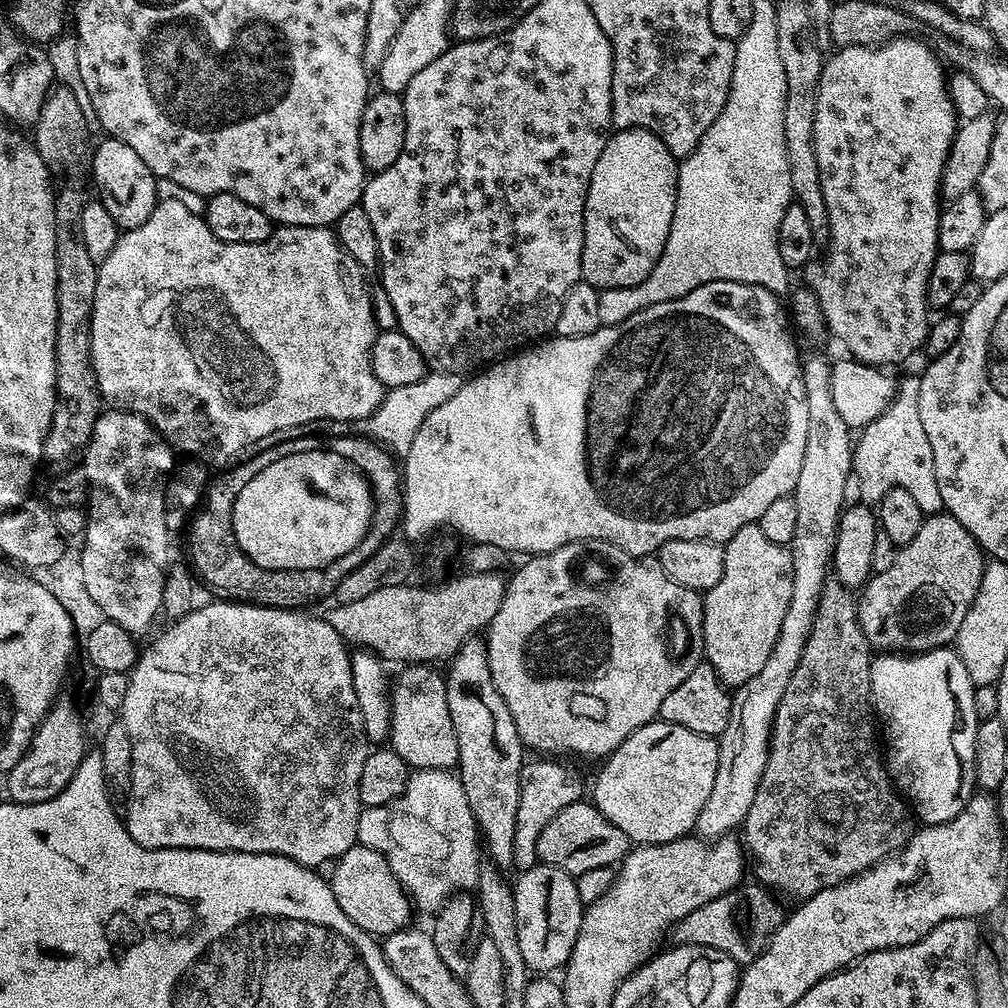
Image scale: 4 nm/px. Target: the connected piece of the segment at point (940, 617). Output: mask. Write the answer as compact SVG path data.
M945 511L925 515L914 542L897 551L890 570L869 576L859 593L858 622L869 645L884 654L915 654L951 645L966 610L972 608L985 563L984 549L958 518Z

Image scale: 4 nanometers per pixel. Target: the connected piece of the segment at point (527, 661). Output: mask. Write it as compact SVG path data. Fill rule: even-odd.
M574 540L558 546L558 550L525 560L528 561L512 577L507 577L502 606L486 629L494 686L498 686L498 694L510 706L525 749L533 748L536 754L577 752L580 756L607 758L631 732L657 719L662 698L702 663L704 602L701 593L674 582L660 569L659 563L631 556L608 540ZM588 564L598 564L602 576L588 578ZM674 622L680 622L686 632L682 658L678 658L681 653L668 640Z

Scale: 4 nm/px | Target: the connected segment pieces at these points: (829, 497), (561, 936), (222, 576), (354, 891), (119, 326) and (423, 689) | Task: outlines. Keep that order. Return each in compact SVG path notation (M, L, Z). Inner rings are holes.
M807 356L802 360L804 370L804 389L806 390L806 410L808 411L808 429L806 430L806 454L802 458L802 470L798 474L798 482L796 490L792 493L792 501L794 506L798 506L794 525L794 538L790 545L792 553L792 589L790 590L790 606L786 606L786 618L782 618L782 630L778 630L778 638L773 640L772 649L770 650L770 658L766 658L766 666L762 666L762 670L758 670L758 674L754 674L750 678L750 682L746 682L742 687L735 689L732 696L732 713L730 714L730 722L726 726L726 730L718 737L718 770L714 774L714 790L710 790L710 798L706 798L706 803L702 806L702 810L698 810L698 818L696 819L695 831L704 838L719 838L733 833L739 829L744 823L746 814L750 810L750 802L754 802L756 791L758 790L758 782L762 782L762 774L766 770L766 758L768 757L768 743L772 737L772 723L774 722L774 714L778 710L778 702L782 702L782 694L786 694L786 685L790 683L790 674L794 674L794 670L798 666L798 662L802 658L802 650L806 650L806 638L810 638L810 630L814 626L814 614L818 610L818 602L820 595L824 589L824 585L830 578L830 563L832 561L832 551L834 550L834 542L836 541L836 531L838 530L838 522L840 514L846 507L846 499L848 488L850 492L850 477L852 471L852 450L854 447L854 436L850 431L849 426L842 420L842 416L835 409L834 400L831 397L831 370L832 365L829 358L824 356Z
M536 863L533 868L523 869L520 877L514 880L514 918L518 922L518 950L522 950L522 962L536 974L552 974L552 971L563 969L568 963L574 942L578 938L578 930L582 926L586 907L578 894L576 877L566 870L558 870L558 866Z
M314 435L281 440L284 441L277 448L261 447L259 449L261 452L257 456L252 456L249 460L241 459L239 462L225 467L221 471L224 472L221 476L213 475L209 479L207 488L204 489L204 498L200 507L196 509L186 528L189 556L187 559L190 561L195 575L203 583L205 580L210 587L225 592L228 595L225 597L236 602L259 606L264 600L264 576L260 580L258 571L254 574L254 570L250 572L248 568L244 568L244 566L250 566L252 559L240 551L240 547L236 545L236 535L232 532L232 511L242 486L246 486L246 482L250 482L250 478L254 478L254 474L262 474L262 470L266 470L266 466L270 466L270 462L278 462L280 456L289 456L298 453L299 448L308 448L312 447L312 444L316 444Z
M357 842L335 861L333 868L336 869L330 875L332 893L334 898L338 898L338 906L342 906L342 914L346 914L354 926L377 938L409 927L411 920L408 919L414 913L414 905L378 850L370 850L365 844Z
M160 200L160 201L159 201L159 203L157 203L157 206L156 206L156 209L155 209L155 210L154 210L154 214L150 214L150 218L146 218L146 222L142 222L142 226L138 226L138 227L137 227L137 228L129 228L129 229L127 229L127 231L125 231L125 232L124 232L124 233L123 233L123 235L121 235L121 237L120 237L120 241L119 241L119 243L117 243L117 244L116 244L116 246L115 246L115 248L114 248L114 254L110 254L110 258L106 258L106 259L105 259L105 260L104 260L104 262L103 262L103 264L101 264L101 265L99 265L99 268L98 268L98 271L97 271L97 273L96 273L96 289L95 289L95 290L94 290L94 310L93 310L93 311L92 311L92 365L93 365L93 366L94 366L94 374L95 374L95 375L96 375L96 377L97 377L97 378L98 378L98 390L99 390L99 391L100 391L100 394L101 394L101 397L103 397L103 399L104 399L104 400L105 400L105 401L107 401L107 403L108 403L108 400L109 400L109 402L110 402L110 403L112 403L112 404L109 404L109 405L111 405L111 407L112 407L112 408L113 408L113 409L116 409L116 410L123 410L123 411L125 411L125 412L137 412L137 414L139 414L139 416L140 416L140 417L142 417L142 418L143 418L143 420L149 420L149 421L150 421L150 423L151 423L151 424L152 424L152 425L154 425L154 426L155 426L155 428L157 428L157 430L159 430L159 431L160 431L160 436L161 436L161 438L162 438L162 439L164 439L164 440L165 440L165 442L166 442L166 443L167 443L167 444L169 444L169 445L170 445L170 446L171 446L171 447L172 447L172 448L173 448L173 449L175 449L175 451L176 451L176 452L177 452L177 453L180 453L180 452L185 452L185 453L184 453L184 454L183 454L183 455L184 455L184 456L185 456L185 457L188 457L188 458L195 458L195 459L197 459L197 460L199 460L199 461L201 461L201 462L203 462L203 463L205 463L205 464L207 464L207 465L209 465L209 466L215 466L215 464L220 464L220 465L219 465L219 466L228 466L228 465L231 465L231 464L232 464L232 463L233 463L233 461L235 461L235 460L236 460L236 459L237 459L237 457L239 457L239 456L240 456L240 455L241 455L241 453L240 453L240 454L239 454L239 452L240 452L240 451L242 451L242 450L243 450L243 448L248 448L248 447L250 447L250 446L251 446L251 444L256 444L256 443L257 443L257 444L256 444L256 445L259 445L259 444L260 444L260 443L261 443L261 442L264 442L264 441L260 441L260 442L259 442L259 440L264 440L264 439L266 439L266 438L267 438L267 436L272 436L272 435L274 435L274 434L275 434L275 432L282 432L282 433L280 433L280 434L284 434L284 433L287 433L287 432L288 432L288 431L289 431L289 429L292 429L292 428L294 428L294 427L300 427L300 426L302 426L302 425L303 425L303 424L306 424L306 423L308 423L308 422L312 422L312 421L314 421L314 419L346 419L346 420L356 420L356 421L359 421L359 422L364 422L364 421L367 421L367 420L368 420L368 419L369 419L369 417L370 417L370 416L371 416L371 415L372 415L372 413L373 413L373 412L375 412L375 410L376 410L376 409L377 409L377 408L378 408L378 407L379 407L379 405L380 405L380 404L381 404L381 403L382 403L382 401L383 401L383 400L384 400L384 396L385 396L385 393L386 393L386 389L385 389L385 387L384 387L384 384L383 384L383 383L382 383L382 382L378 382L378 378L377 378L377 377L376 377L376 375L375 375L375 374L374 374L374 370L373 370L373 369L372 369L372 347L373 347L373 346L374 346L374 342L375 342L375 341L376 341L376 338L377 338L377 335L378 335L378 329L377 329L377 326L376 326L376 315L375 315L375 314L374 314L374 310L373 310L373 309L372 309L372 305L373 305L373 303L374 303L374 296L373 296L373 293L372 293L372 292L371 292L371 291L370 291L370 292L369 292L369 293L368 293L368 288L367 288L367 286L366 286L366 285L364 285L364 276L366 276L366 272L365 272L365 269L363 269L363 268L361 268L361 267L360 267L360 264L359 264L359 262L357 262L357 261L356 261L356 259L355 259L355 258L353 258L353 256L351 256L351 254L349 254L349 253L348 253L348 252L347 252L347 251L346 251L346 249L345 249L345 248L343 248L343 247L342 247L342 245L340 245L340 240L339 240L339 238L338 238L338 237L336 237L336 233L335 233L335 231L333 231L333 229L332 229L332 228L331 228L331 227L326 227L326 228L315 228L315 227L314 227L314 226L280 226L280 227L277 227L277 228L276 228L276 229L275 229L275 231L273 231L273 233L272 233L272 236L271 236L271 238L270 238L270 239L269 239L269 240L263 240L263 241L262 241L262 242L254 242L254 243L253 243L253 244L239 244L239 243L238 243L238 242L222 242L222 241L221 241L221 240L218 240L218 239L216 239L216 236L215 236L215 234L213 234L213 233L212 233L212 231L211 231L211 230L210 230L210 226L209 226L209 225L208 225L208 224L207 224L207 222L205 222L205 220L204 220L204 218L203 218L203 216L199 216L199 215L198 215L198 214L190 214L190 210L186 210L186 206L181 206L181 205L180 205L180 204L179 204L179 202L170 202L170 201L169 201L169 200Z
M413 664L405 669L390 688L390 746L407 762L409 769L455 769L460 763L458 738L454 734L454 722L450 722L445 677L425 664Z

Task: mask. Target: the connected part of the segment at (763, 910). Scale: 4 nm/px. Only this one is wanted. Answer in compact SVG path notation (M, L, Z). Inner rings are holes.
M751 883L706 902L706 906L698 906L694 914L686 914L686 918L673 924L670 929L673 941L676 944L710 946L714 950L722 950L722 954L730 954L737 965L749 964L767 945L782 919L782 911L776 905L777 897L759 883Z

